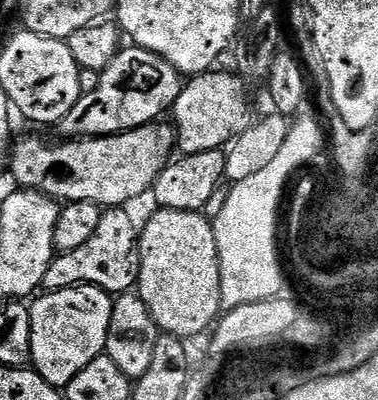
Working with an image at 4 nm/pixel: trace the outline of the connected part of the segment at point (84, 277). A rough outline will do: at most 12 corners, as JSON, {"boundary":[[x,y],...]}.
{"boundary":[[102,213],[87,244],[58,253],[46,291],[97,286],[114,296],[141,276],[141,230]]}

